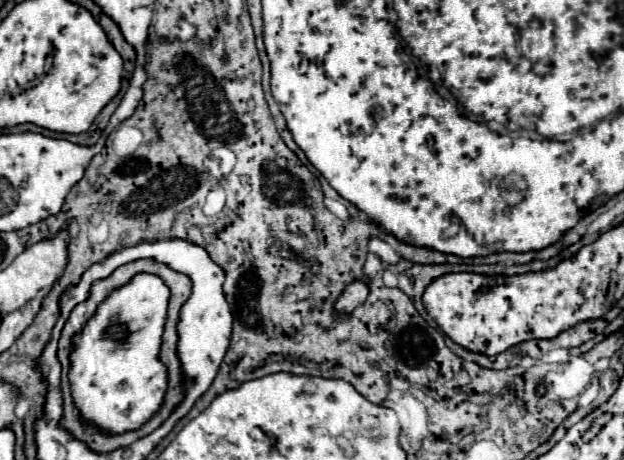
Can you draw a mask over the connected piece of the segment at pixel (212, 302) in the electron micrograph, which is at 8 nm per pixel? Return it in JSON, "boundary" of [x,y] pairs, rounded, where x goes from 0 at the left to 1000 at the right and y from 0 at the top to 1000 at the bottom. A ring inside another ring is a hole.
{"boundary":[[[271,520],[271,524],[248,524],[245,533],[216,533],[216,537],[204,537],[204,541],[194,541],[194,546],[188,546],[188,550],[178,550],[165,572],[152,572],[152,576],[146,576],[139,589],[136,589],[136,598],[130,602],[130,611],[127,611],[127,620],[120,620],[120,624],[111,624],[107,628],[107,637],[101,641],[101,650],[98,650],[98,693],[95,693],[95,702],[88,707],[88,715],[85,715],[85,737],[75,746],[75,754],[72,754],[72,763],[69,763],[69,776],[66,776],[66,785],[63,785],[63,793],[75,793],[79,798],[79,811],[72,815],[72,824],[75,824],[77,846],[72,859],[71,874],[71,898],[69,907],[64,911],[72,911],[75,920],[79,920],[79,902],[72,902],[72,876],[75,876],[75,859],[99,859],[98,854],[98,789],[95,789],[95,780],[91,780],[91,746],[95,746],[95,733],[98,733],[98,715],[101,715],[101,707],[104,707],[104,698],[107,698],[107,689],[111,689],[111,680],[114,680],[114,672],[120,667],[120,663],[127,663],[130,654],[139,654],[139,646],[143,646],[143,628],[146,628],[146,620],[152,615],[152,611],[159,611],[159,607],[168,607],[168,602],[175,602],[188,580],[194,580],[194,576],[200,576],[200,572],[210,572],[210,567],[220,567],[220,563],[248,563],[252,572],[261,572],[261,576],[268,576],[268,580],[274,580],[277,589],[287,589],[287,593],[293,593],[293,598],[300,598],[303,607],[306,607],[306,615],[309,615],[309,633],[306,633],[306,641],[303,641],[303,650],[300,650],[300,659],[293,659],[293,667],[290,667],[290,676],[287,676],[287,702],[284,702],[284,728],[287,728],[287,741],[284,741],[284,774],[290,787],[290,811],[293,811],[293,846],[296,846],[296,863],[293,863],[293,872],[274,893],[274,902],[271,902],[271,911],[252,933],[252,937],[264,937],[264,941],[271,941],[277,933],[277,924],[293,907],[293,902],[300,902],[303,898],[303,889],[309,885],[309,876],[335,846],[335,837],[341,833],[341,824],[345,824],[345,815],[348,815],[348,807],[351,807],[351,793],[354,793],[354,785],[357,785],[357,776],[361,776],[361,763],[364,763],[364,754],[367,754],[367,737],[370,737],[370,707],[373,707],[373,689],[370,689],[370,676],[367,676],[367,663],[364,663],[364,654],[361,654],[361,641],[357,641],[357,628],[354,628],[354,620],[357,620],[357,611],[361,611],[361,593],[357,593],[357,585],[351,580],[351,576],[345,576],[341,567],[338,567],[338,559],[332,554],[332,546],[325,541],[325,537],[319,537],[319,533],[309,533],[309,528],[300,528],[300,524],[290,524],[290,520]]]}

